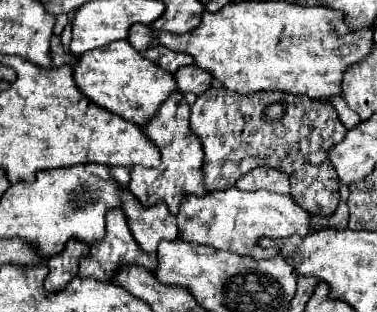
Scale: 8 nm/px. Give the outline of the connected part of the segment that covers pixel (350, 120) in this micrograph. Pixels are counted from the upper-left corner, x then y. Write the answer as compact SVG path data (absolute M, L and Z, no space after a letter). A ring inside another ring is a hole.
M330 97L328 101L334 103L334 107L336 107L338 115L340 115L340 121L342 121L348 129L352 129L352 127L356 127L356 125L360 123L360 117L358 117L352 109L348 109L348 105L346 105L344 99L340 99L340 97Z

